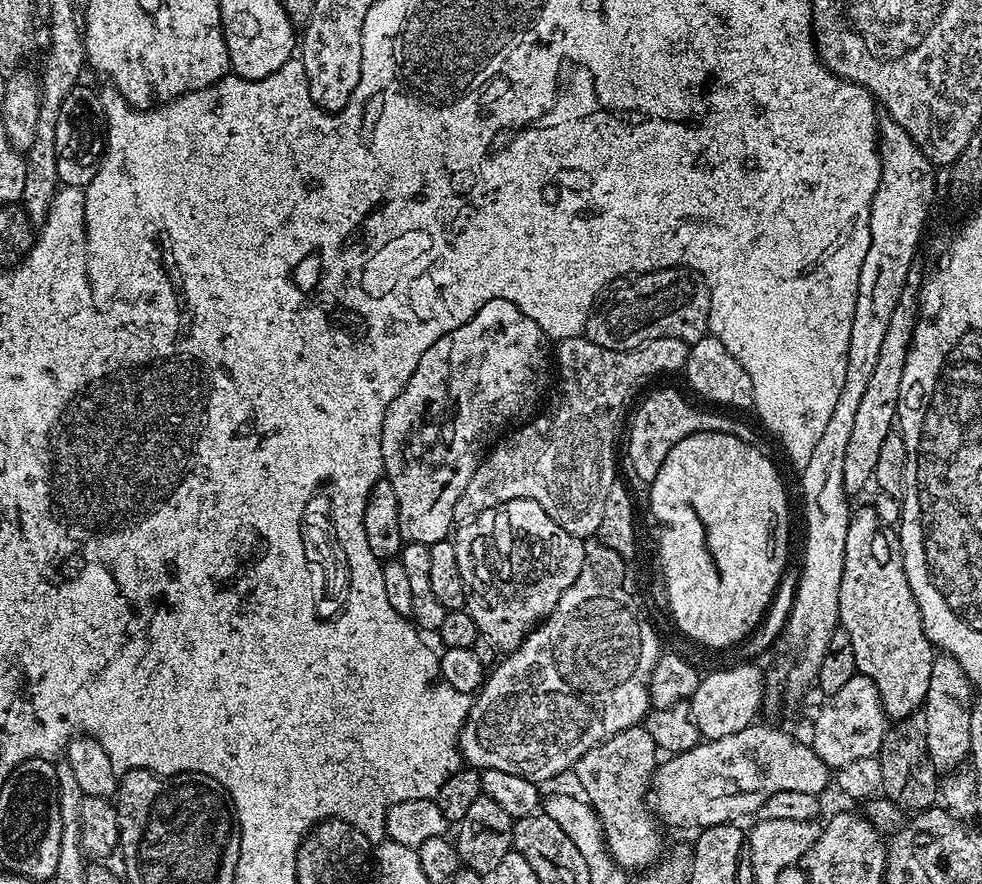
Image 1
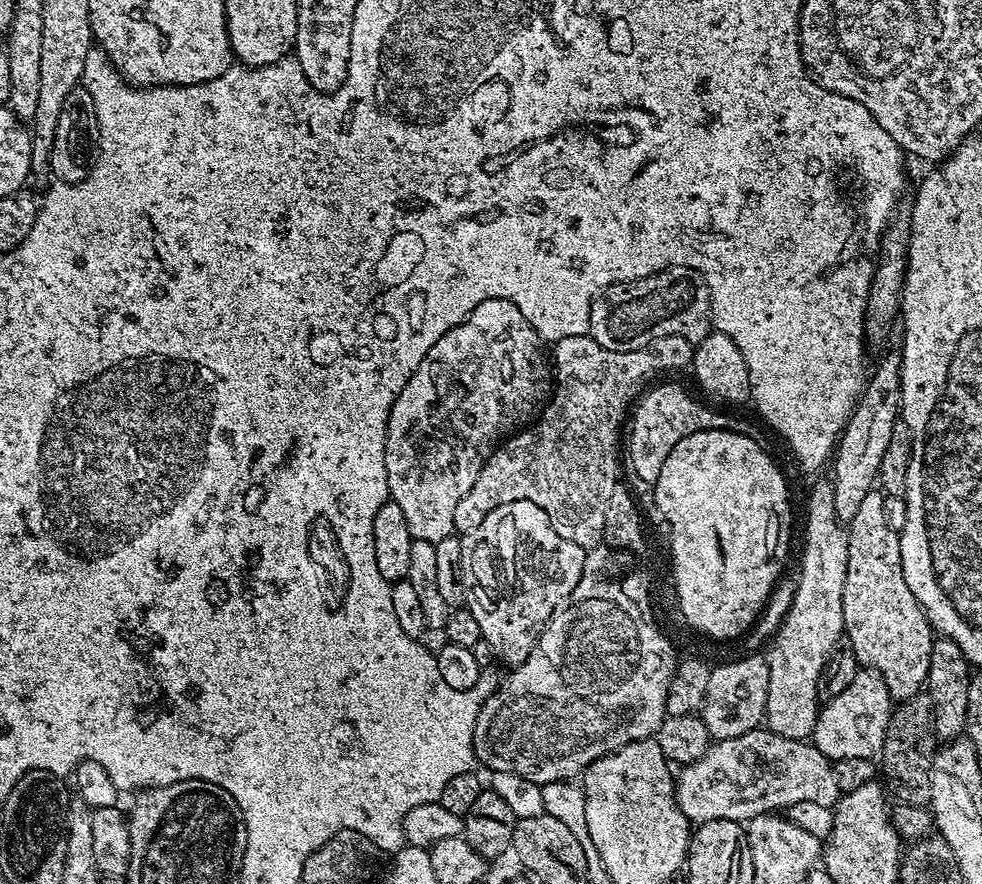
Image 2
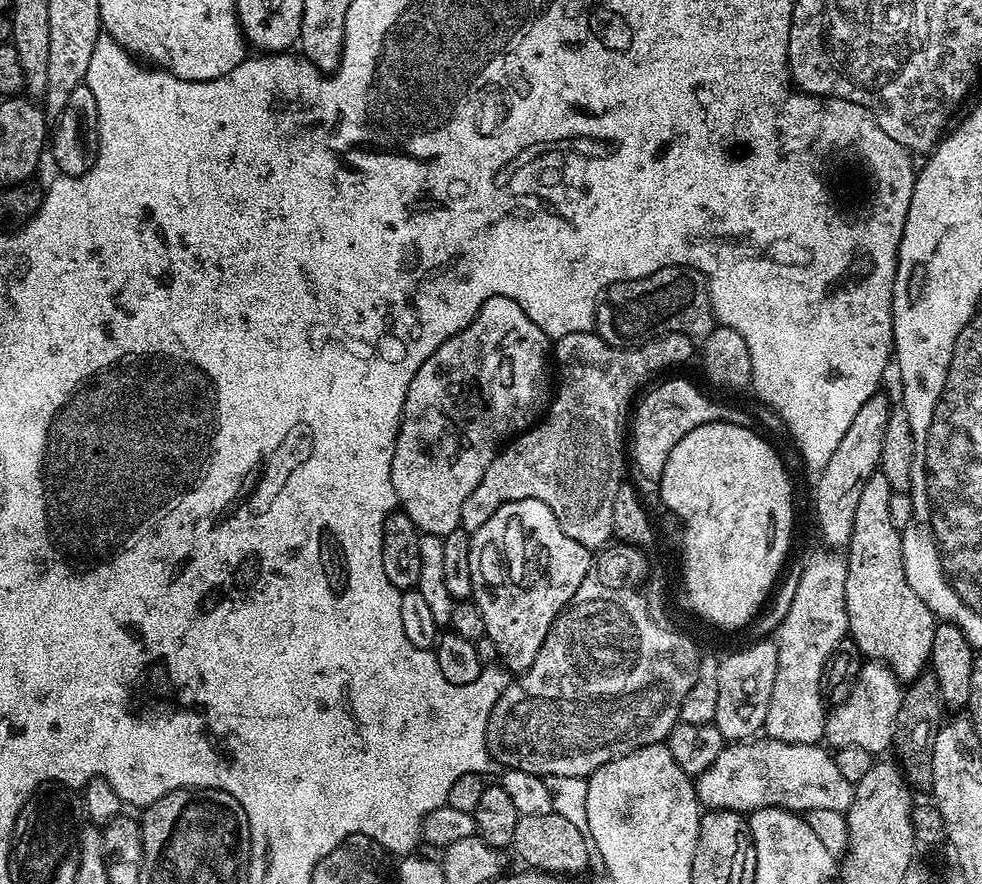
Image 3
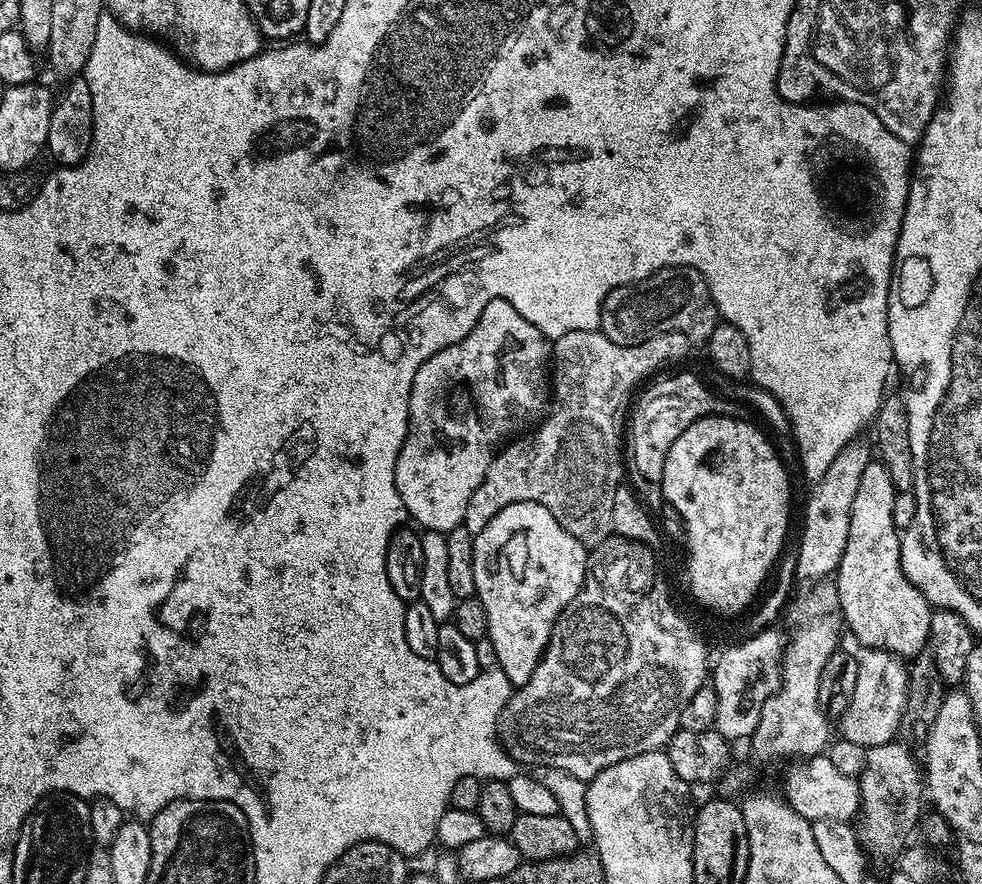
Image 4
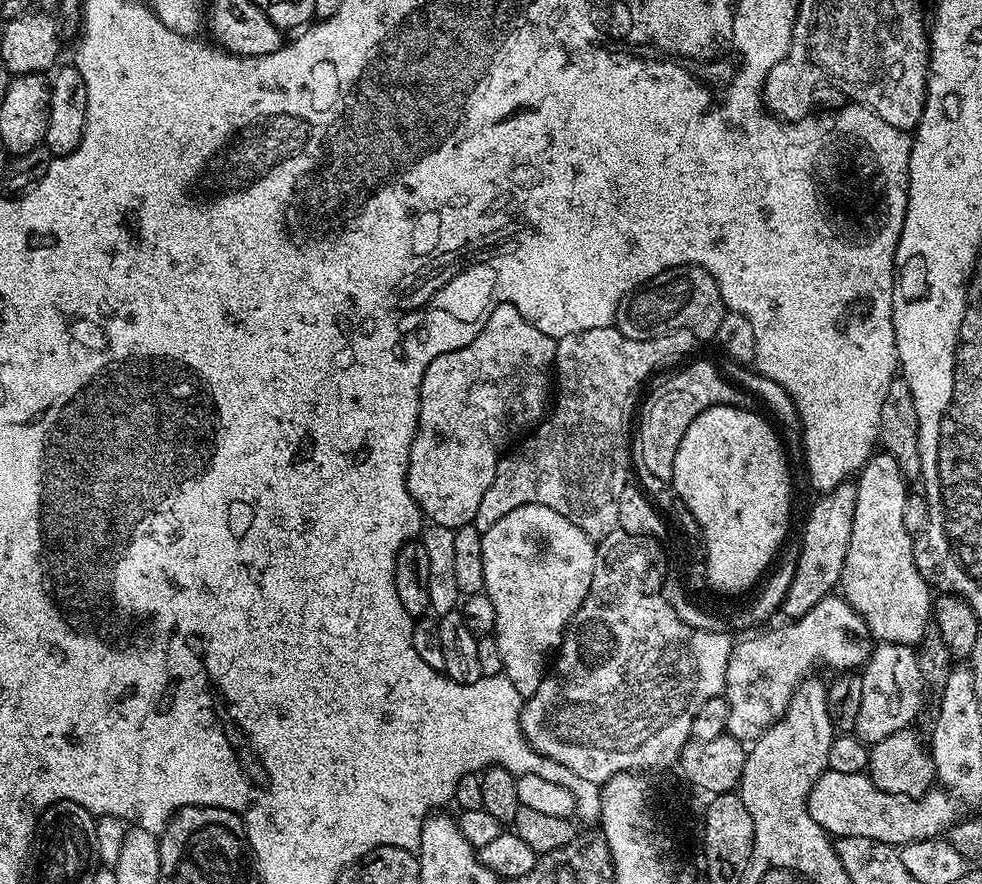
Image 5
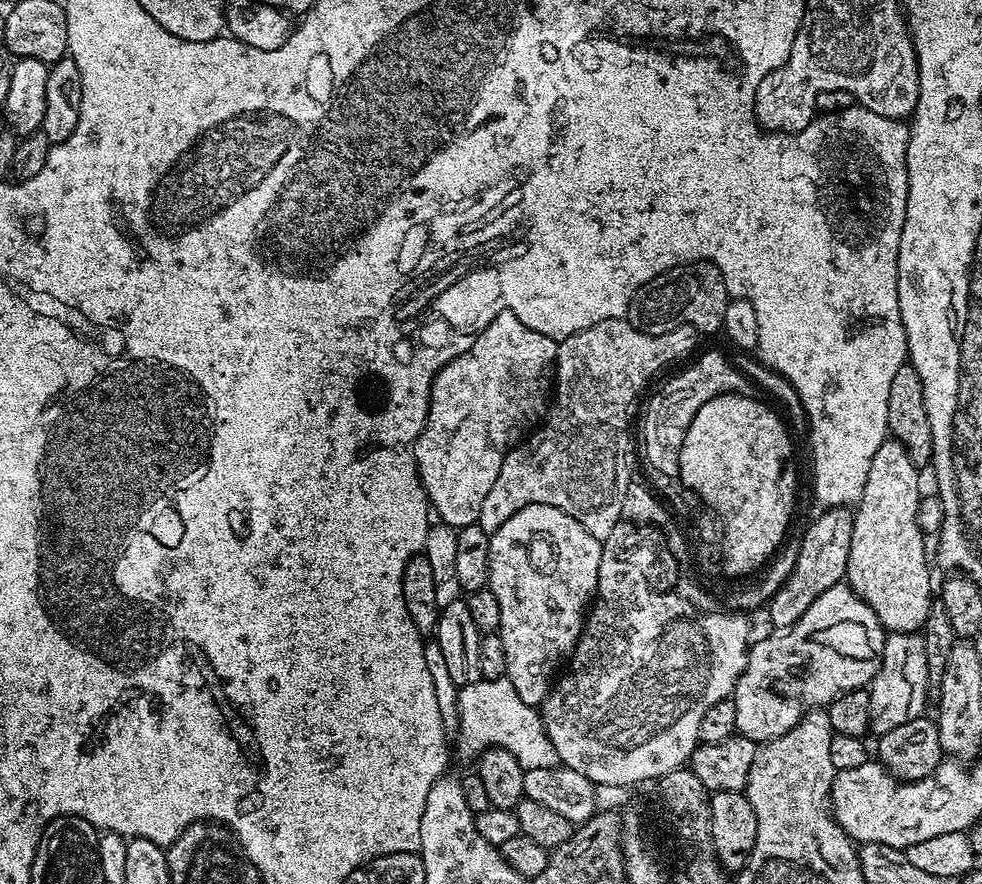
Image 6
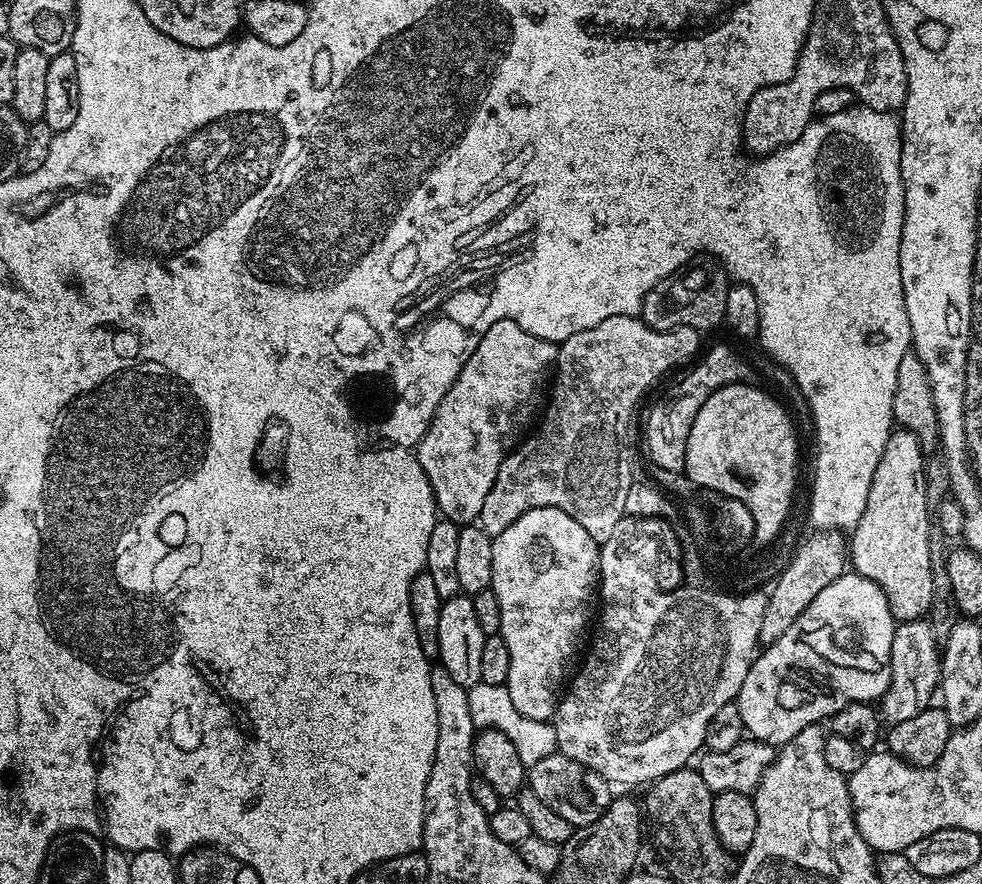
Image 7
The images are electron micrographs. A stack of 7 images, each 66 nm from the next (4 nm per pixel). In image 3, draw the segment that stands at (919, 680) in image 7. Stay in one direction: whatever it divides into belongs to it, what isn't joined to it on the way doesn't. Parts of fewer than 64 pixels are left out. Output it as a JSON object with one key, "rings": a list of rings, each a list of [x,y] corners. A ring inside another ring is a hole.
{"rings":[[[881,662],[861,663],[860,673],[850,694],[827,713],[824,740],[833,749],[858,746],[858,750],[866,750],[873,754],[887,753],[884,751],[893,747],[892,731],[898,718],[901,695],[901,681],[896,679],[895,673],[888,665]]]}

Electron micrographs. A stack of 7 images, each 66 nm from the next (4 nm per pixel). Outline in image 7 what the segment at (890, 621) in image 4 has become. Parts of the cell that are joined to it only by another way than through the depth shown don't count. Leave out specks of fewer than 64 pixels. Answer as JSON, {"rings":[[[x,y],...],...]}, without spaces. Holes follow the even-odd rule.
{"rings":[[[897,427],[886,438],[886,450],[878,458],[878,470],[874,470],[874,482],[866,494],[866,510],[851,529],[850,564],[884,591],[892,615],[900,622],[927,617],[932,611],[930,554],[934,544],[928,541],[928,507],[926,453],[910,430]]]}

